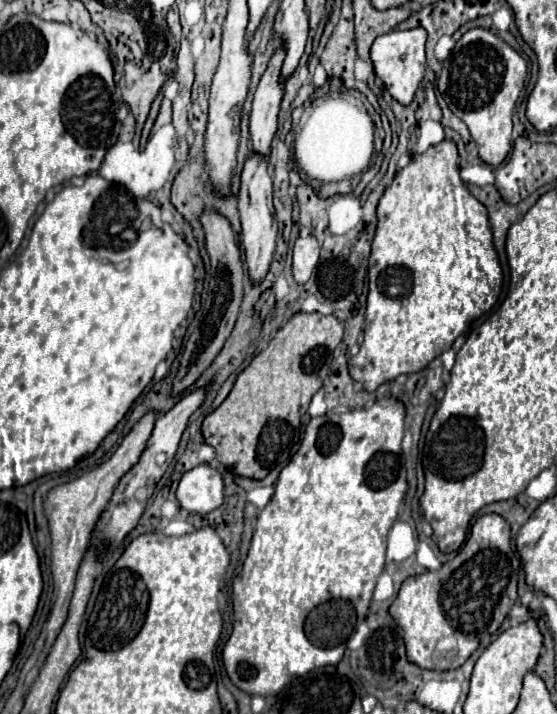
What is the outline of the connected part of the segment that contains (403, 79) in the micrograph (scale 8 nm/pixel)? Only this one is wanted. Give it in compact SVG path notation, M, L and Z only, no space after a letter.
M423 28L413 30L393 30L383 36L377 36L377 40L371 46L371 62L375 74L383 80L387 92L399 102L399 104L411 104L415 90L419 88L423 74L425 74L425 40L427 32Z

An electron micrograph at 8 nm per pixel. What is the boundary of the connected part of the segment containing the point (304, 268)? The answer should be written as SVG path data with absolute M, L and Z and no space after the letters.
M299 236L293 246L293 278L297 284L305 284L319 262L319 244L315 236Z

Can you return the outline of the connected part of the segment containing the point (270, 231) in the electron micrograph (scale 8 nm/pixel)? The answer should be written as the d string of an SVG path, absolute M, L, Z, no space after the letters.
M251 152L249 160L245 162L243 174L241 174L241 190L239 190L239 214L241 214L241 244L245 248L245 258L247 258L247 268L253 286L261 284L263 278L269 272L271 258L275 252L275 240L277 240L277 220L275 220L275 208L271 202L273 186L271 186L271 176L267 170L267 162L263 156Z

